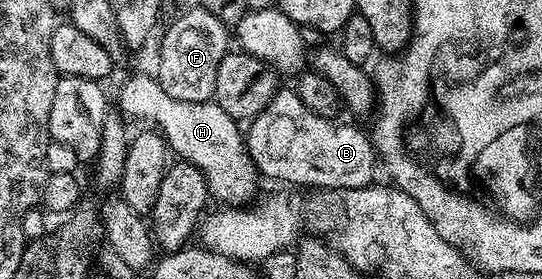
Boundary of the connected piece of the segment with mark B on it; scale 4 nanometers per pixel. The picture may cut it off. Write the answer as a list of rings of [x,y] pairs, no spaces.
[[[278,89],[275,98],[248,123],[245,137],[249,157],[262,177],[287,182],[289,186],[299,184],[318,190],[368,187],[377,167],[370,135],[349,124],[333,123],[307,109],[294,89]]]

